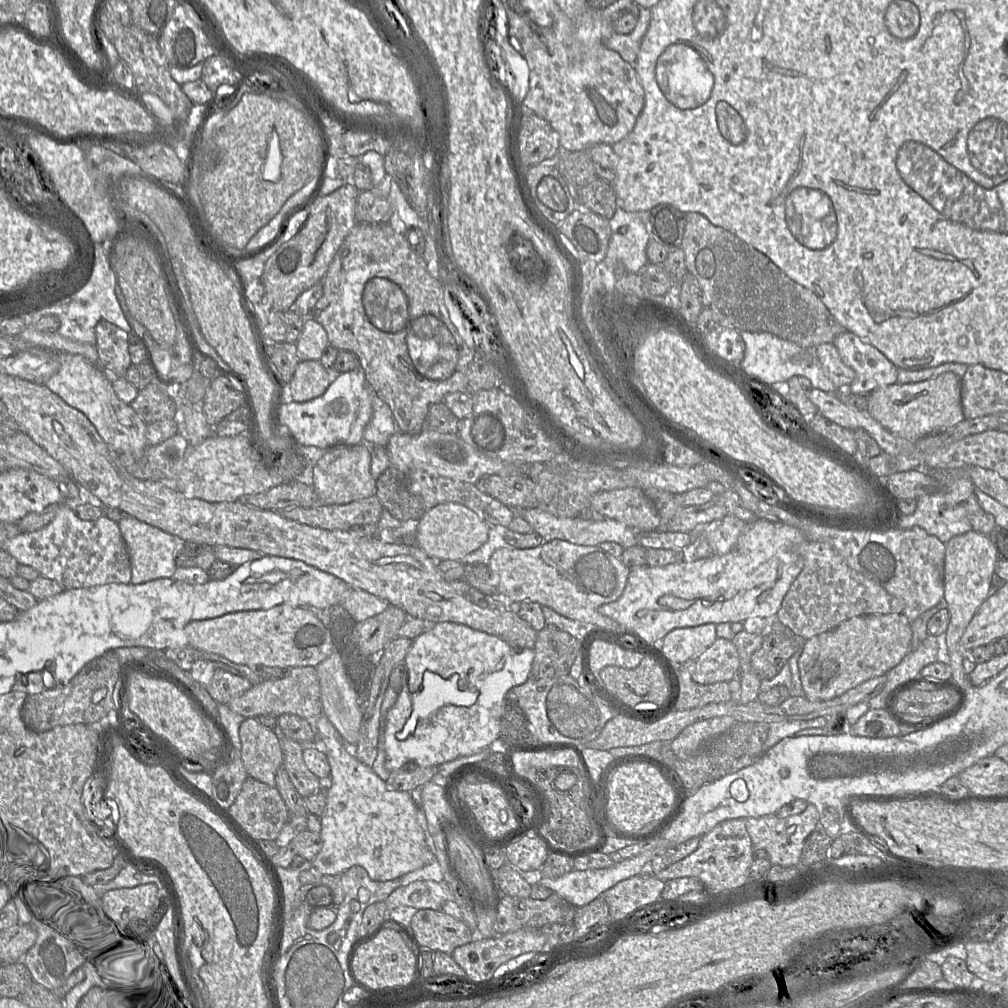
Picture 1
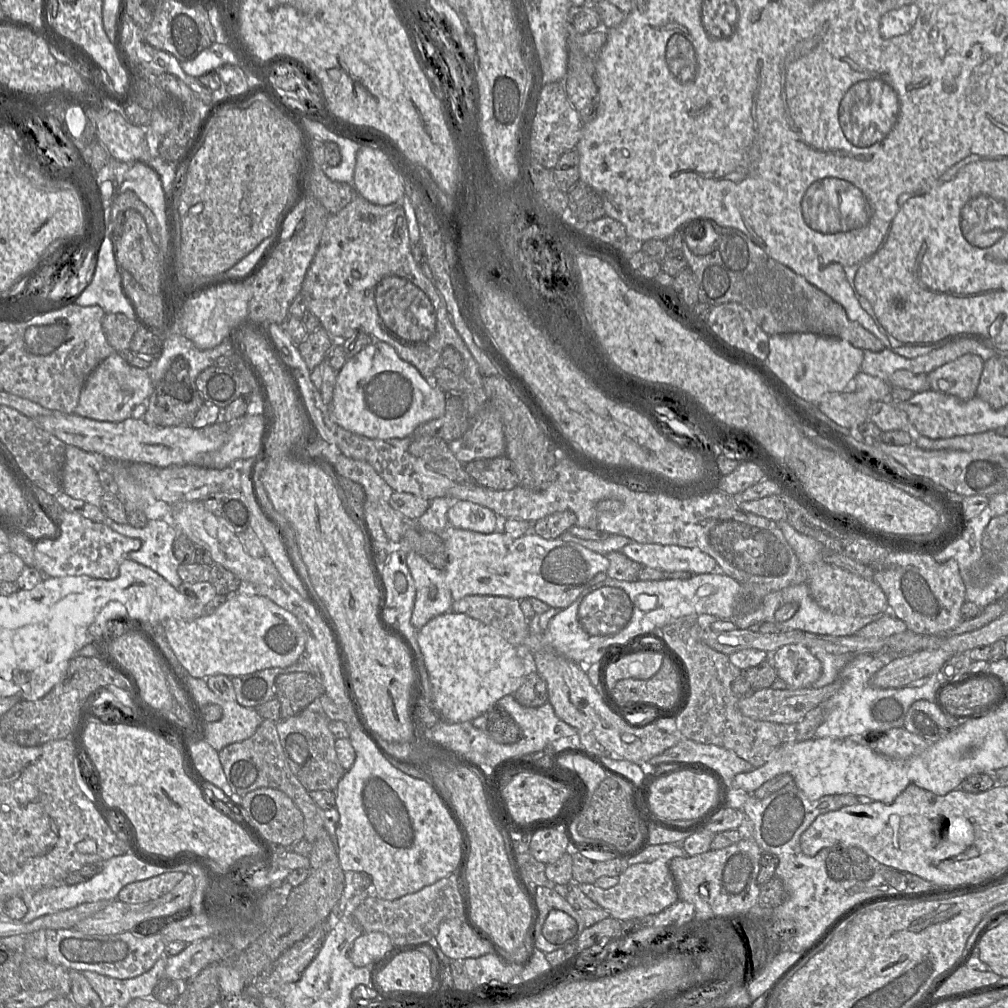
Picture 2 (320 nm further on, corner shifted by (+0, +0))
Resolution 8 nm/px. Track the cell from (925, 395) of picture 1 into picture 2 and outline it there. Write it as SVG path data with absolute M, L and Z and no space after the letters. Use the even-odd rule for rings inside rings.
M964 354L927 374L929 390L954 396L963 401L970 400L976 395L983 366L984 361L978 355Z

